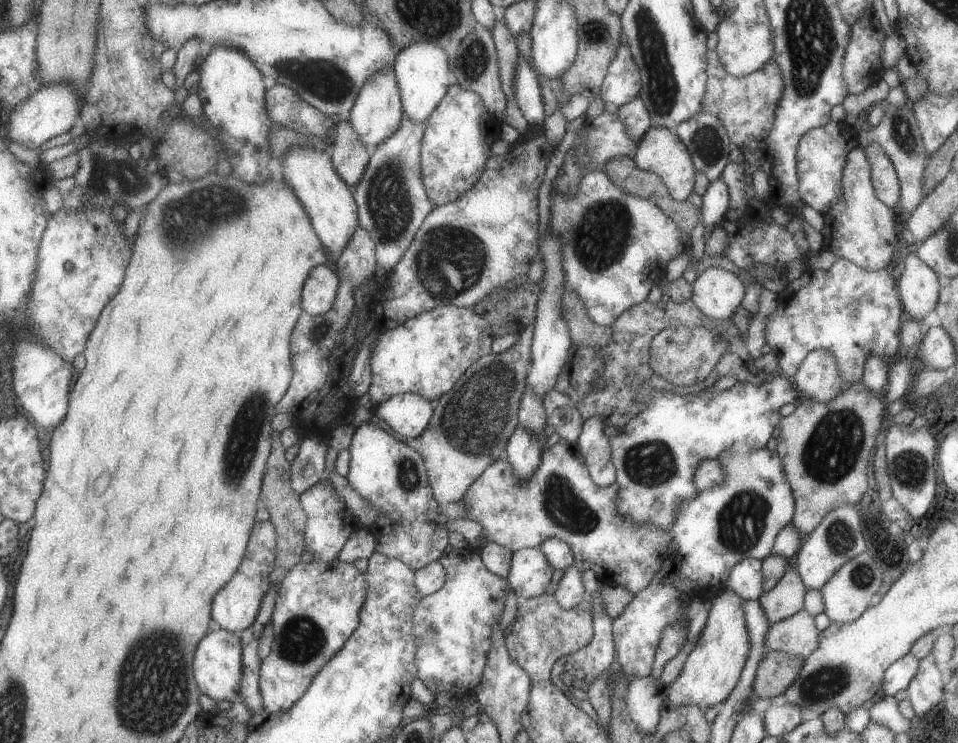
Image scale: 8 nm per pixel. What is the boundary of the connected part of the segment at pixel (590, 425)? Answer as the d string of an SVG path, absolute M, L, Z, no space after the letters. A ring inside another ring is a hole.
M592 416L584 420L584 429L577 444L579 452L584 456L592 481L598 487L614 484L616 467L612 462L610 438L605 436L603 428L605 418Z

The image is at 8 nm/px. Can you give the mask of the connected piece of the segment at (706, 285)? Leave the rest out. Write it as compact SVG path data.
M708 267L697 273L691 286L690 299L706 317L727 319L740 308L743 284L736 274L719 267Z

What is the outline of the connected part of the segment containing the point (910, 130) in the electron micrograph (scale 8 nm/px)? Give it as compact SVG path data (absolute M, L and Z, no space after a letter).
M887 104L884 111L885 114L876 126L872 128L866 127L866 129L860 130L858 134L859 148L862 148L865 143L876 142L889 157L889 160L894 166L900 186L897 211L901 217L905 217L910 215L914 211L914 208L917 208L917 205L924 197L922 180L928 154L920 137L918 122L908 104L902 108L895 108Z

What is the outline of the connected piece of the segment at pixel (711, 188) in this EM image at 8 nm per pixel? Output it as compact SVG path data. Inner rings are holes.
M721 177L708 183L706 191L702 194L701 222L703 225L703 236L708 237L715 223L719 223L721 215L728 209L728 188Z

